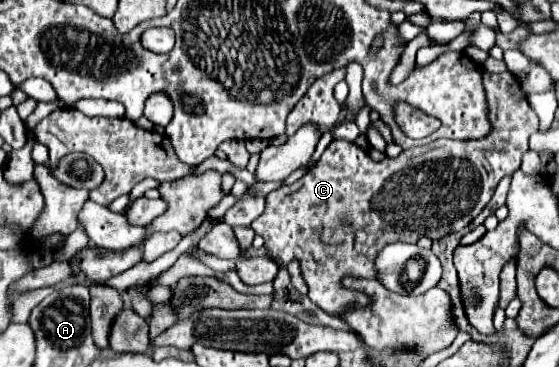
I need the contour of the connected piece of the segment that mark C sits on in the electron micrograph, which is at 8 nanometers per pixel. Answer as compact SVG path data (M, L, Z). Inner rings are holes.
M483 71L483 87L487 99L487 119L491 123L489 135L475 141L435 141L431 145L413 147L403 151L399 157L373 161L371 155L351 141L331 141L323 151L317 165L295 185L279 187L269 193L267 209L259 215L251 229L265 239L265 249L281 261L285 267L291 259L299 259L303 279L309 287L309 299L329 315L343 313L349 305L369 305L369 299L361 293L343 289L341 277L355 275L365 279L373 277L373 257L385 247L385 243L405 241L417 243L419 237L441 239L453 231L467 227L491 201L497 183L519 169L521 157L527 151L527 139L539 129L539 119L529 107L525 95L519 91L519 81L511 73L489 73ZM337 213L353 213L349 219Z

